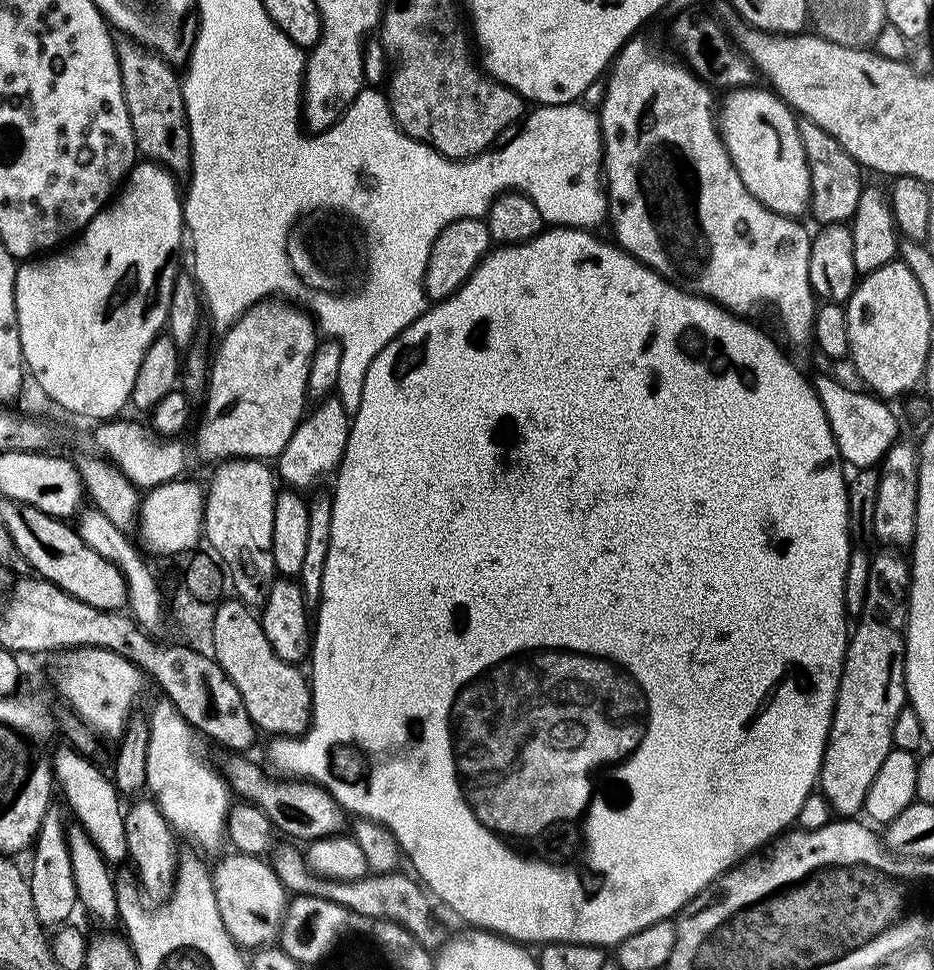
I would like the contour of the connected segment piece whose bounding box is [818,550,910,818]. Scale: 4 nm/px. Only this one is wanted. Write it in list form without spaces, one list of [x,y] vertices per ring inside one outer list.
[[[880,550],[872,556],[870,582],[862,615],[848,638],[836,708],[820,767],[819,791],[840,818],[856,818],[863,813],[866,794],[874,774],[894,750],[892,731],[898,710],[906,707],[908,688],[904,684],[904,637],[908,622],[910,564],[899,551]]]

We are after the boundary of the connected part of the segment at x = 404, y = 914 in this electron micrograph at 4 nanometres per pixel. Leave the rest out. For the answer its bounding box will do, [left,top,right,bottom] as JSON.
[274,847,446,950]

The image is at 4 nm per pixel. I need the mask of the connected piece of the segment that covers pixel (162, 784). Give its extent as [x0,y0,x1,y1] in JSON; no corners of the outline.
[147,700,234,853]

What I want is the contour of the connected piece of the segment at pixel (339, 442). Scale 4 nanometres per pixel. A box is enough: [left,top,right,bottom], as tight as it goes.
[278,398,350,490]

